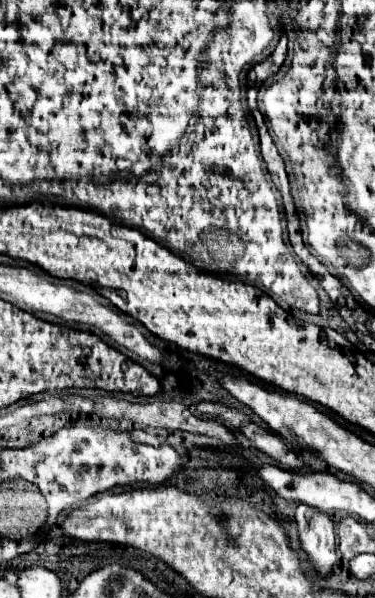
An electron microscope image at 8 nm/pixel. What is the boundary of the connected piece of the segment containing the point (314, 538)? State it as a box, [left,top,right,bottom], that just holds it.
[295,503,337,575]

